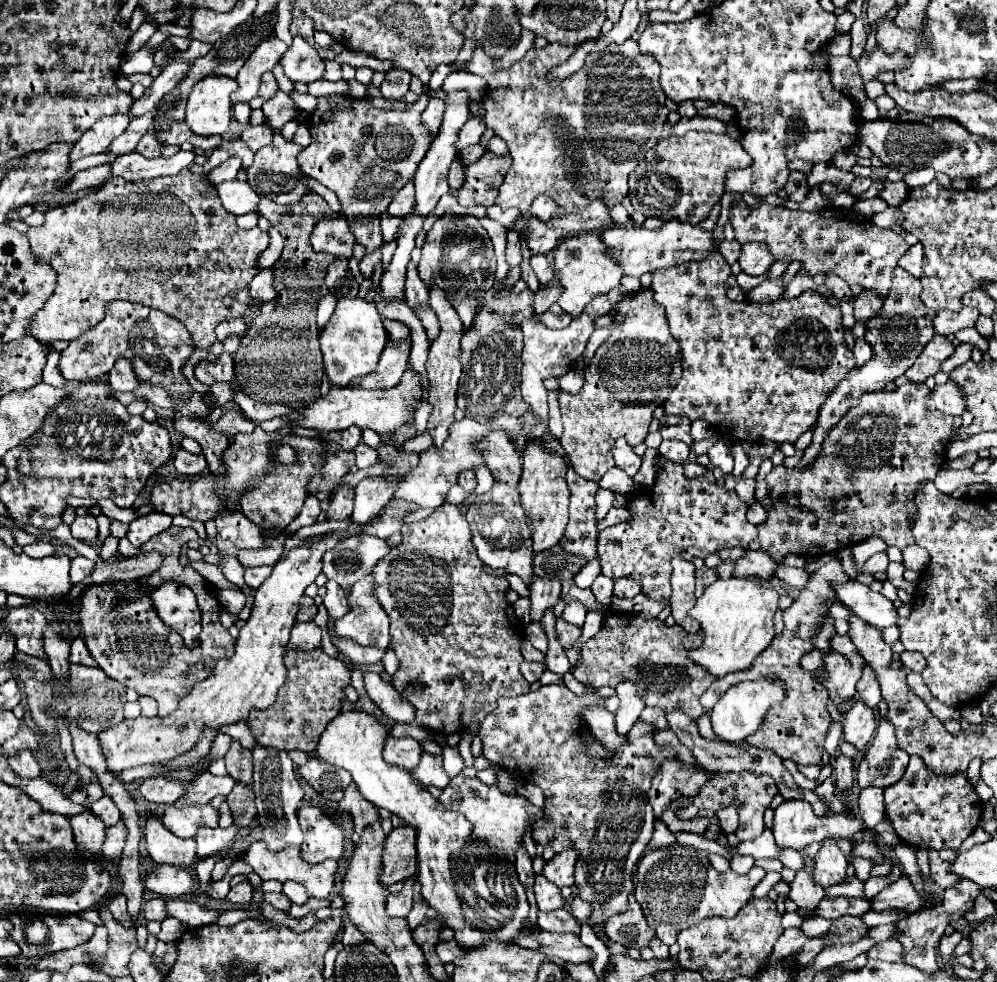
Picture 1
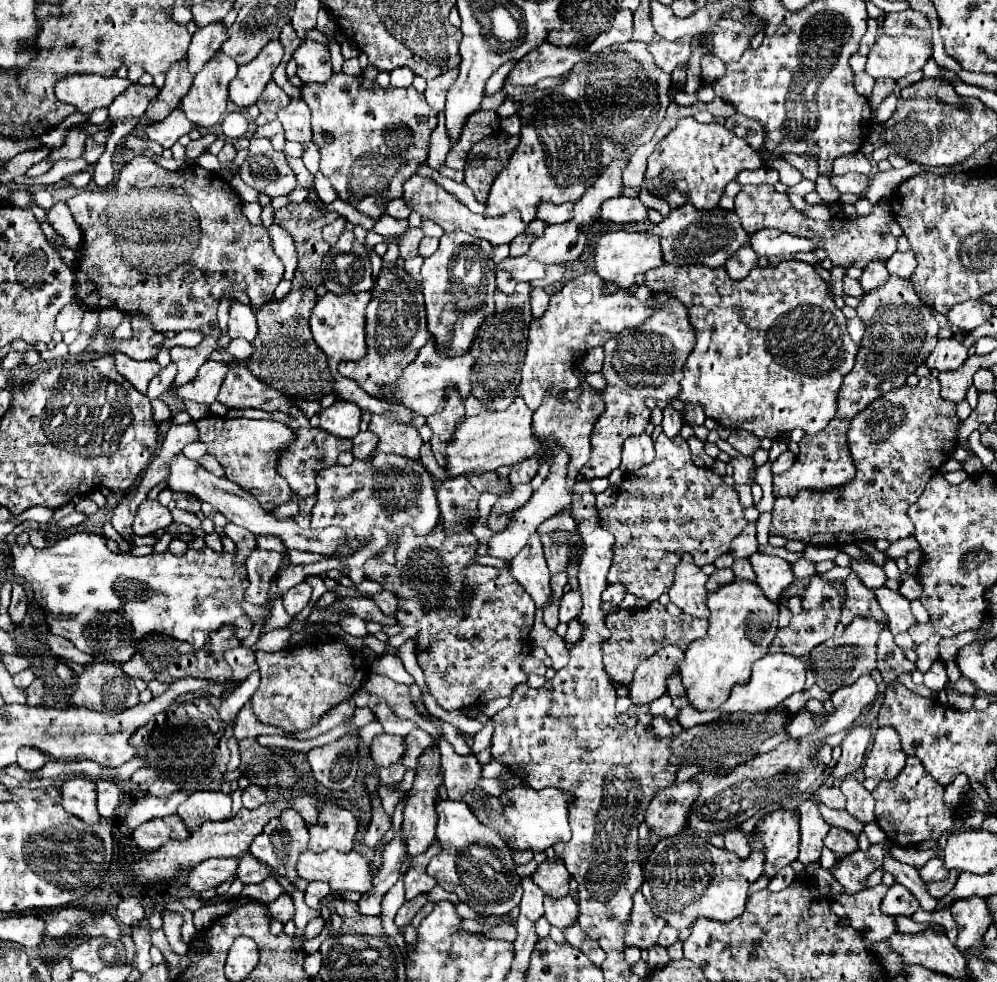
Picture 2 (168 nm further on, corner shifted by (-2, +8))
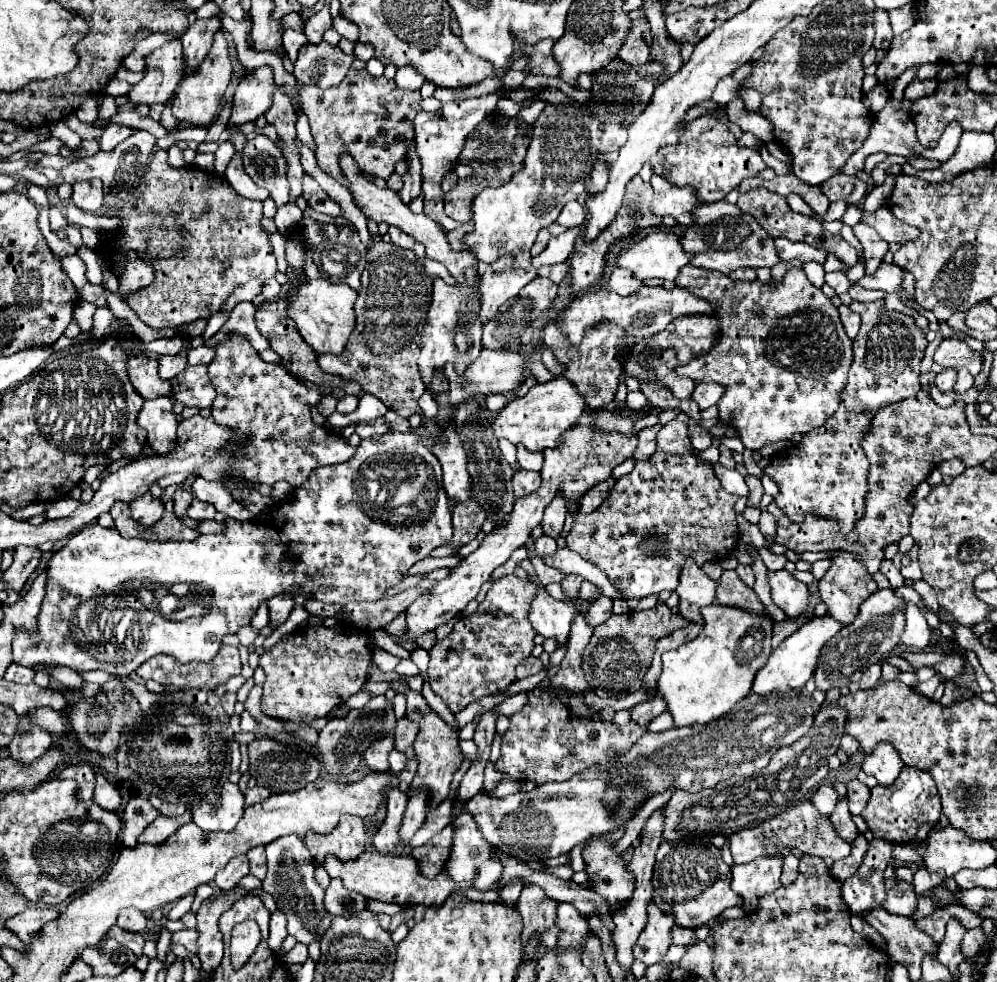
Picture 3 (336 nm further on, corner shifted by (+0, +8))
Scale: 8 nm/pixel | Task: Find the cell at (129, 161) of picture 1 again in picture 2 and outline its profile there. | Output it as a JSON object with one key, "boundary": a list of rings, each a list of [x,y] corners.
{"boundary":[[[204,134],[200,140],[192,140],[192,142],[186,146],[188,158],[198,158],[202,152],[208,150],[208,146],[210,146],[216,138],[218,138],[216,134]]]}

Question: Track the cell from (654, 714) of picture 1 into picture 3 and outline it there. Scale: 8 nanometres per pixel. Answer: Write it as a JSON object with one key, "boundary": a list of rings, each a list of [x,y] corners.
{"boundary":[[[656,696],[648,702],[642,702],[638,706],[632,708],[632,720],[636,720],[638,724],[650,724],[656,716],[660,716],[662,712],[666,712],[668,706],[664,706],[664,698]]]}

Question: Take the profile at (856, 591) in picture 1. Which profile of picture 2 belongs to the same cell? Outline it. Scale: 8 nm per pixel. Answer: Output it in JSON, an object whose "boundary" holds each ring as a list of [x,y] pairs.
{"boundary":[[[876,588],[876,598],[882,606],[882,610],[888,616],[888,624],[890,624],[890,632],[892,634],[900,634],[900,632],[908,632],[912,626],[916,626],[916,618],[912,616],[910,610],[910,600],[904,598],[900,592],[892,592],[888,588]]]}

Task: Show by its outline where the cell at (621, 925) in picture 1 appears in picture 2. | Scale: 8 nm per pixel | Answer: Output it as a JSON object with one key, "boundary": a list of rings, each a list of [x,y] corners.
{"boundary":[[[642,892],[634,894],[634,908],[630,922],[626,924],[626,946],[636,946],[640,950],[650,950],[658,944],[658,934],[666,926],[666,922],[652,914],[650,906],[646,904]]]}

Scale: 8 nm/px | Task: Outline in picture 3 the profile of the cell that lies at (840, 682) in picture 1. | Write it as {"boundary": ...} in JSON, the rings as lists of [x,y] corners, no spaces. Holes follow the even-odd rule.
{"boundary":[[[892,588],[876,590],[862,606],[852,624],[842,628],[836,636],[832,636],[820,650],[820,658],[814,670],[814,682],[816,688],[826,692],[828,688],[842,688],[850,686],[852,682],[858,682],[864,668],[870,664],[878,664],[884,654],[892,652],[898,642],[900,634],[904,630],[904,600],[894,596]],[[894,612],[894,622],[886,622],[882,616],[888,616]]]}

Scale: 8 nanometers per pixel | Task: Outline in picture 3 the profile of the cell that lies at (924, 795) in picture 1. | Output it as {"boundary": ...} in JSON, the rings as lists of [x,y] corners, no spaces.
{"boundary":[[[904,766],[892,786],[888,786],[888,788],[874,786],[872,788],[872,798],[860,816],[870,826],[874,838],[882,838],[882,840],[894,842],[894,844],[906,844],[906,842],[916,840],[918,828],[922,824],[926,824],[926,822],[936,824],[940,814],[942,814],[940,794],[936,790],[932,776],[920,768]]]}

